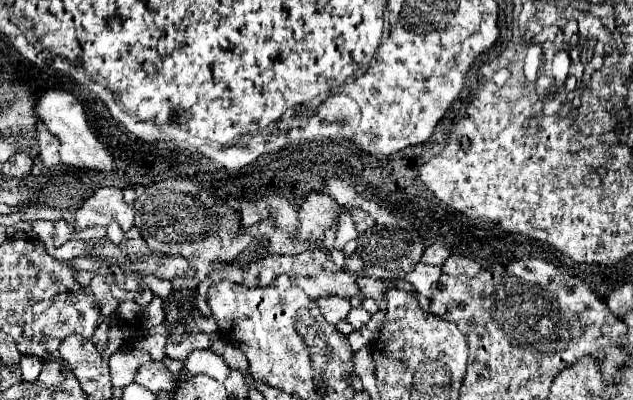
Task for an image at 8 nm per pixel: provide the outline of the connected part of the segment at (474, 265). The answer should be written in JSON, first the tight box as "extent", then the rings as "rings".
{"extent":[442,255,485,277],"rings":[[[451,255],[442,266],[442,272],[445,274],[471,275],[471,277],[475,277],[483,269],[485,267],[481,263],[477,263],[475,259],[461,257],[461,255]]]}

